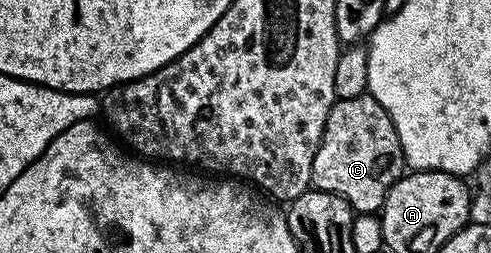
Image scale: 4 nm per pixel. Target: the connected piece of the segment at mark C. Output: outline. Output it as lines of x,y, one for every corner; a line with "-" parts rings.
366,92
354,98
337,98
315,152
312,185
338,194
357,214
376,215
385,202
387,192
406,170
405,153
399,144
395,124
373,95

